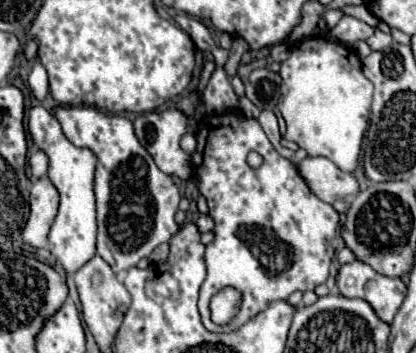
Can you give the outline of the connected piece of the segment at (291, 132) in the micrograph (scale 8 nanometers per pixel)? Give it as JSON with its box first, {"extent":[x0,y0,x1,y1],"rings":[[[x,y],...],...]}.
{"extent":[277,36,373,172],"rings":[[[311,36],[291,50],[279,74],[283,84],[277,106],[287,124],[285,138],[305,148],[309,156],[329,158],[343,172],[353,172],[359,164],[373,98],[373,84],[363,76],[357,54],[339,42]]]}

